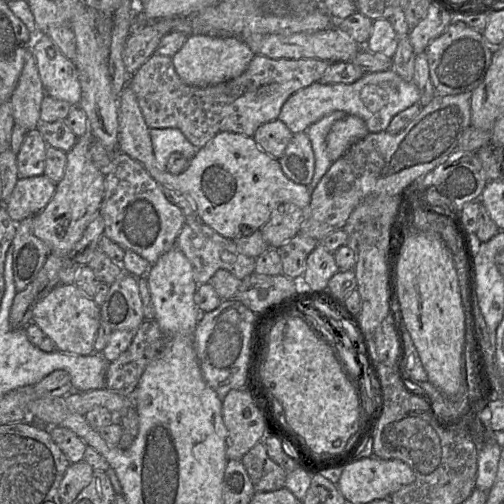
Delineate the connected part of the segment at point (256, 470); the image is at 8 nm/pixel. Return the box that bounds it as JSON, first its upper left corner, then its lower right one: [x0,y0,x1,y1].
[241,442,287,492]

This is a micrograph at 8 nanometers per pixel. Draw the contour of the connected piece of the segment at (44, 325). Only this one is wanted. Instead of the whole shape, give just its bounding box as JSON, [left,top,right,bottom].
[31,283,100,356]

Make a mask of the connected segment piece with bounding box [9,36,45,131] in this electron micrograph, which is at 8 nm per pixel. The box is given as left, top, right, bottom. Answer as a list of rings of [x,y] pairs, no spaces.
[[[32,36],[28,42],[24,66],[9,100],[12,106],[14,123],[29,131],[36,129],[40,123],[41,102],[45,96],[32,53],[36,42],[36,36]]]

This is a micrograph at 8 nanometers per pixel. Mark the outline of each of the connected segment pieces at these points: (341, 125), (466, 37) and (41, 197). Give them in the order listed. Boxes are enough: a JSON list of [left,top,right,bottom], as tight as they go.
[[326,115,369,163],[425,21,493,95],[5,174,56,222]]

